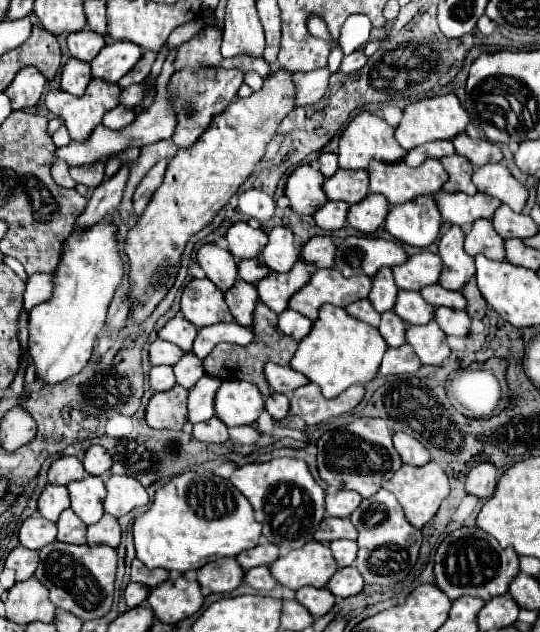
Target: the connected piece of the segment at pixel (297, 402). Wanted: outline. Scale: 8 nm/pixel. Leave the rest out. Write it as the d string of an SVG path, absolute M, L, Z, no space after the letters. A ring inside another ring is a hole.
M316 383L298 387L290 397L290 411L306 419L308 425L318 425L330 417L338 417L342 413L352 411L364 397L362 385L352 385L342 395L334 399L324 399L320 387Z

